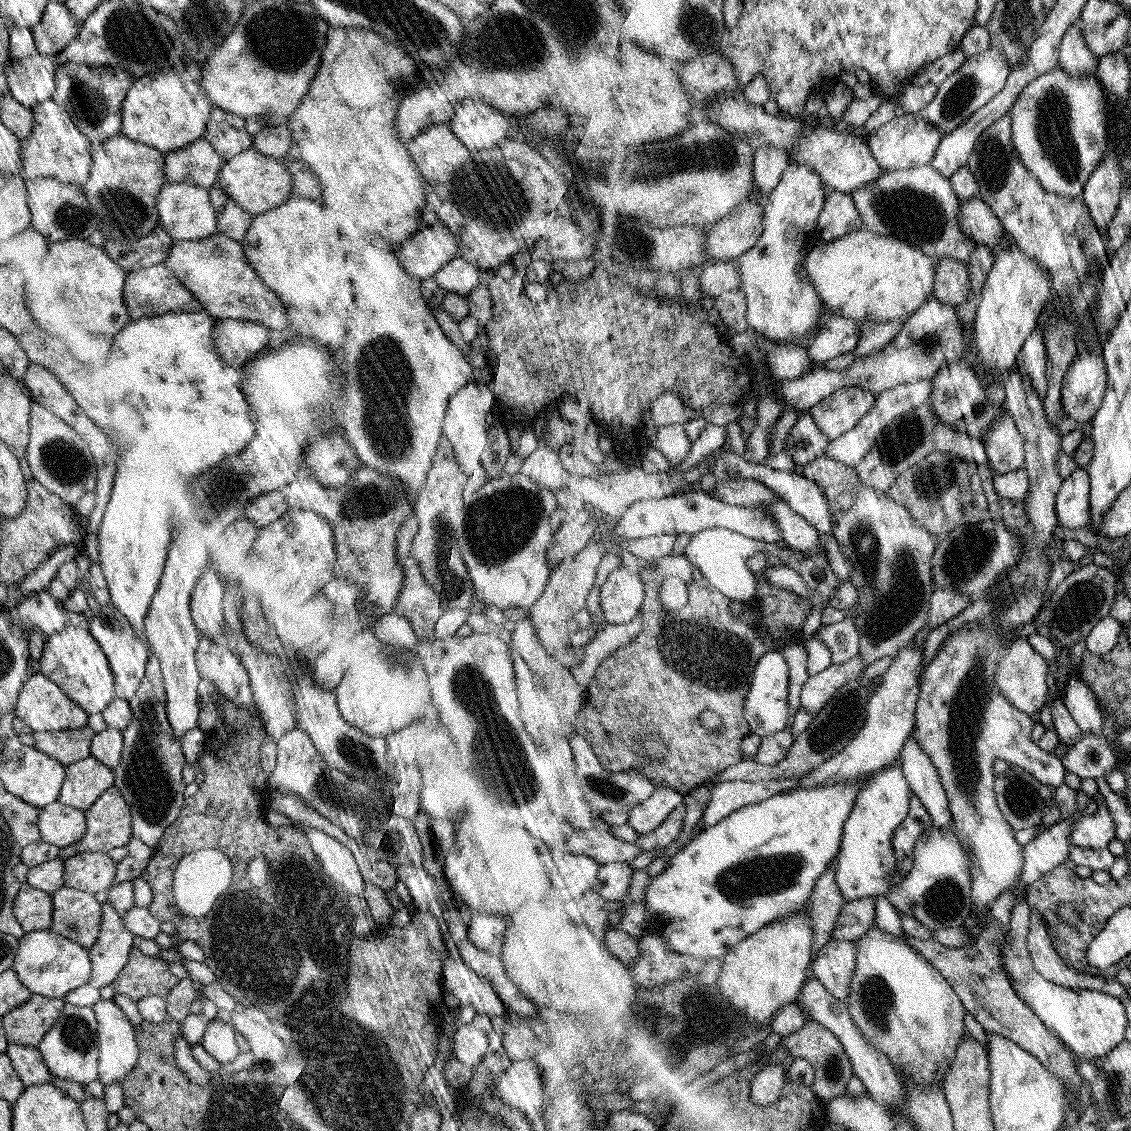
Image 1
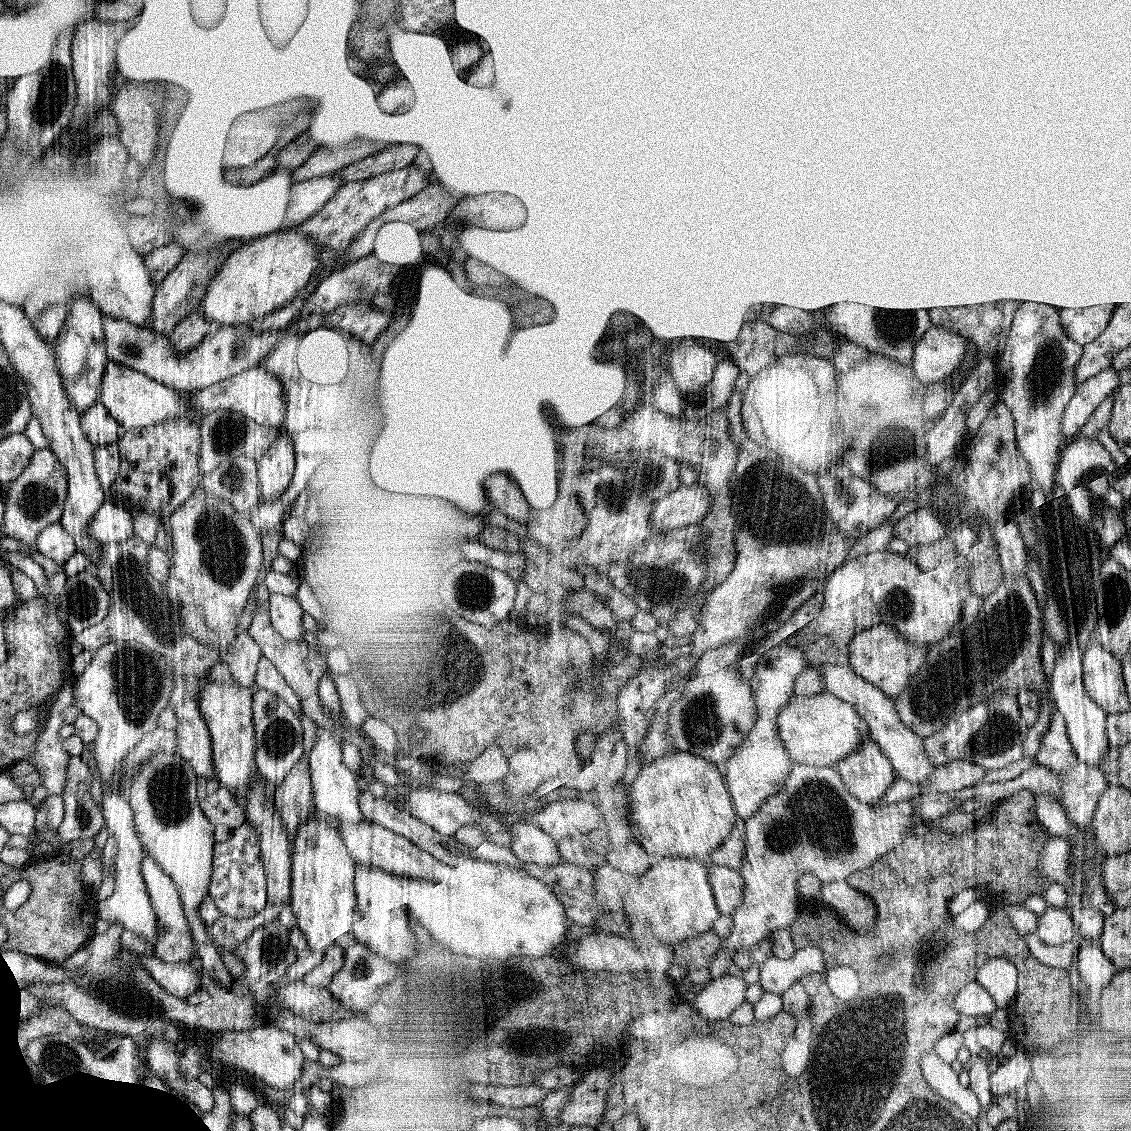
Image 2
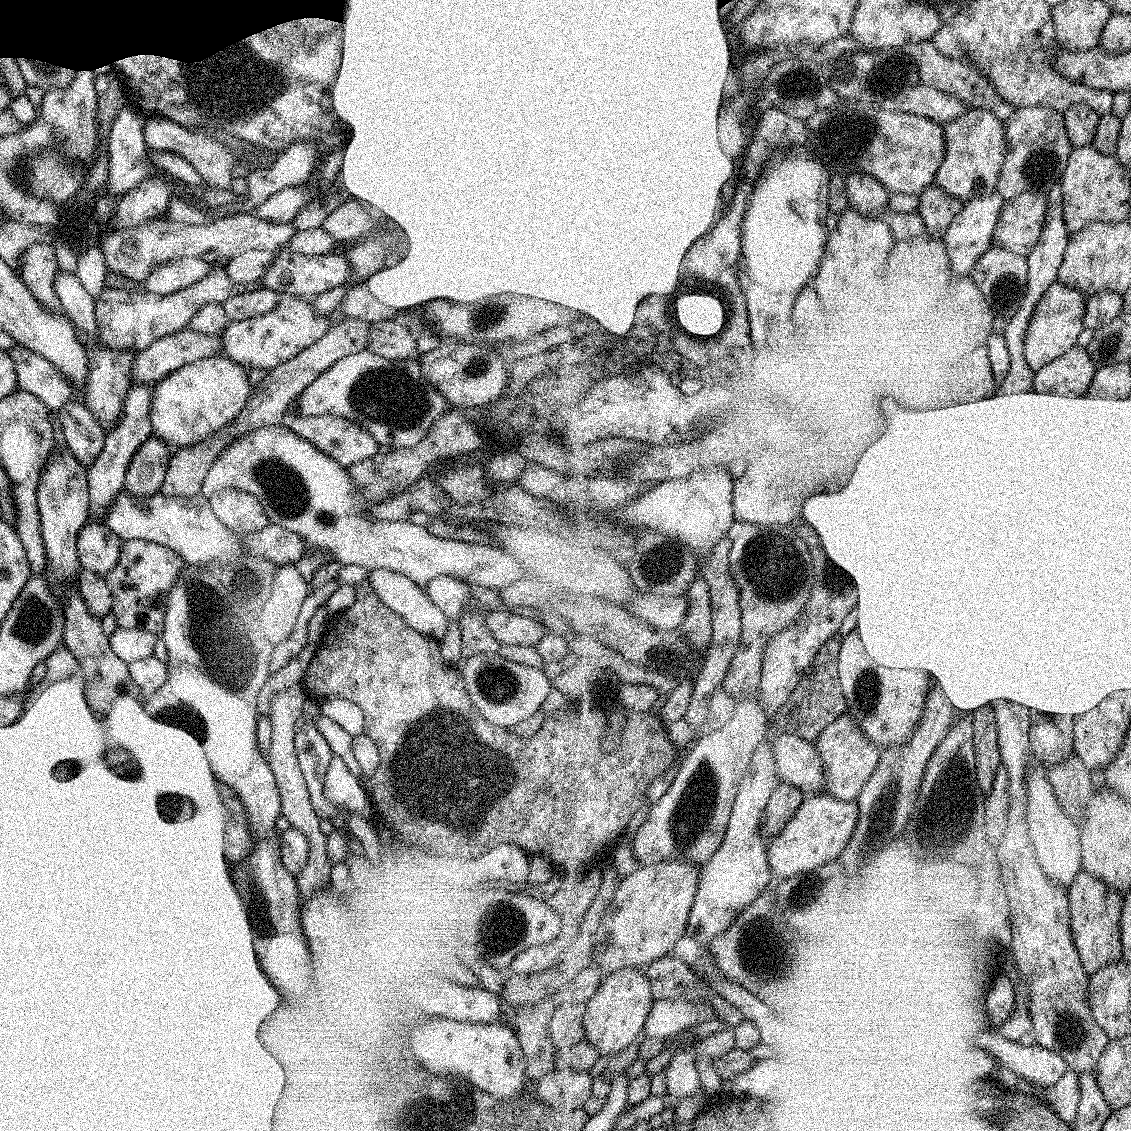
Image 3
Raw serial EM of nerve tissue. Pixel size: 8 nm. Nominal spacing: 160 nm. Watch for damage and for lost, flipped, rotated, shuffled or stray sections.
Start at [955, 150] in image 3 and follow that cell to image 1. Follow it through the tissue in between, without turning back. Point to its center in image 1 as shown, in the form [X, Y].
[161, 110]

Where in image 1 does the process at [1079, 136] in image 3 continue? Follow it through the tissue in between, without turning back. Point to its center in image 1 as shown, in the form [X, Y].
[56, 29]

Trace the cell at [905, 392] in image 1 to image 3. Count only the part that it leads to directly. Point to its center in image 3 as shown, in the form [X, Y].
[276, 619]

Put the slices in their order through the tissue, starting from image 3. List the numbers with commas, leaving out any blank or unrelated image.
3, 2, 1

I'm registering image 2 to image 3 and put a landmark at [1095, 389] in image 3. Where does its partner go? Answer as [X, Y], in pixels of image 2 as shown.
[1126, 315]

